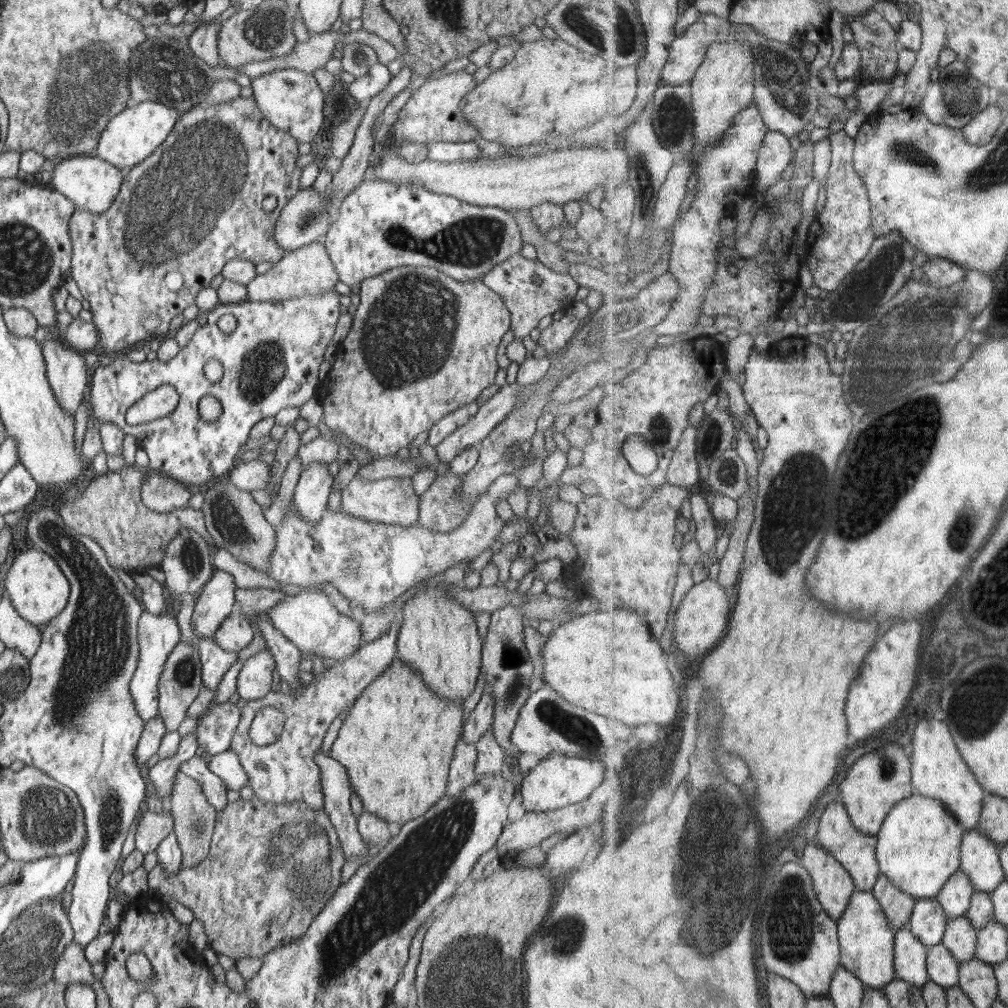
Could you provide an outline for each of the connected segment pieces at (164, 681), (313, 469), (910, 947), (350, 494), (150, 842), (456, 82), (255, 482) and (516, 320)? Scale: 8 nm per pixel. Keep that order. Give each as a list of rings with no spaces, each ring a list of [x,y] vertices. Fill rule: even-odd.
[[[181,638],[180,642],[174,647],[174,650],[170,652],[164,672],[160,675],[159,680],[158,712],[168,732],[178,730],[201,688],[203,688],[203,681],[201,680],[199,652],[196,646],[192,646],[188,640]]]
[[[313,462],[308,468],[304,468],[296,485],[292,504],[304,521],[321,521],[333,482],[334,477],[330,475],[325,462]]]
[[[910,927],[897,934],[897,970],[902,979],[925,986],[931,981],[929,971],[929,949]]]
[[[355,477],[342,489],[341,508],[344,513],[368,522],[383,522],[400,526],[419,523],[419,496],[414,493],[411,477],[386,477],[363,480]]]
[[[170,808],[165,809],[165,812],[147,811],[136,828],[136,849],[144,855],[156,851],[160,842],[170,834],[173,828],[174,819]]]
[[[459,69],[453,73],[443,71],[427,79],[400,110],[393,124],[395,137],[401,143],[463,142],[469,143],[480,139],[477,132],[460,110],[460,101],[476,86],[473,74]]]
[[[252,459],[246,464],[237,464],[231,469],[231,483],[240,490],[248,491],[265,490],[272,494],[272,498],[278,497],[280,482],[271,484],[269,482],[272,471],[273,462],[260,461]]]
[[[521,254],[512,255],[504,263],[496,265],[490,272],[482,275],[480,280],[495,291],[504,302],[506,309],[511,312],[511,329],[515,338],[522,339],[528,336],[531,330],[538,326],[538,322],[559,310],[569,310],[572,304],[576,304],[574,298],[579,292],[579,284],[572,279],[570,274],[557,274],[546,268],[539,260],[528,260]],[[532,277],[540,277],[543,283],[534,283]]]

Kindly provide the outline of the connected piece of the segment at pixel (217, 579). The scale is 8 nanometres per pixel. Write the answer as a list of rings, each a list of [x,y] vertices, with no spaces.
[[[216,570],[196,598],[192,615],[197,637],[213,637],[222,621],[235,611],[237,587],[234,575]]]

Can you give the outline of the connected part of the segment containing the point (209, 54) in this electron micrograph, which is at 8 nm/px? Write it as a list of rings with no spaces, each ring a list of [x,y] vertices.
[[[218,22],[200,24],[189,39],[190,50],[210,66],[215,67],[220,60],[218,52],[218,33],[221,24]]]

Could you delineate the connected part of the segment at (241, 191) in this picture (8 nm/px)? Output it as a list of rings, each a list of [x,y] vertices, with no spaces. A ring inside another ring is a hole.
[[[238,98],[223,104],[209,105],[206,102],[198,104],[195,108],[180,114],[172,132],[148,158],[139,162],[134,168],[125,171],[125,177],[121,184],[120,192],[116,195],[115,201],[102,214],[84,210],[79,206],[75,207],[71,221],[68,224],[68,234],[72,242],[72,279],[78,285],[78,289],[84,300],[90,304],[90,312],[93,315],[93,323],[96,325],[99,334],[98,352],[105,359],[111,353],[119,354],[126,346],[132,344],[140,345],[143,341],[155,336],[164,337],[168,332],[170,320],[175,316],[183,314],[184,310],[195,304],[196,296],[200,290],[210,287],[212,279],[221,274],[226,263],[233,259],[243,259],[258,265],[263,262],[278,263],[287,253],[280,248],[274,237],[275,225],[280,211],[288,204],[288,201],[299,190],[298,181],[302,168],[296,165],[298,158],[298,141],[289,133],[276,128],[258,108],[255,98]],[[266,196],[274,196],[277,206],[274,210],[266,212],[262,207],[262,200]]]

